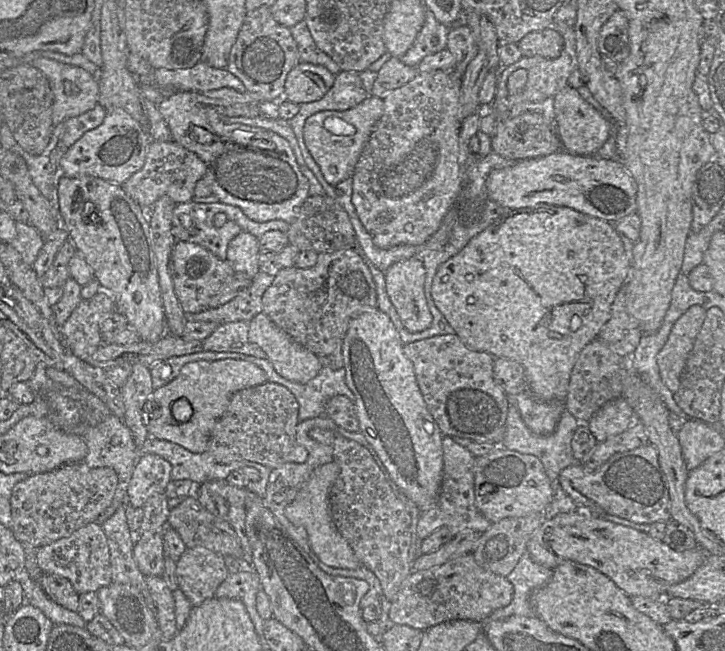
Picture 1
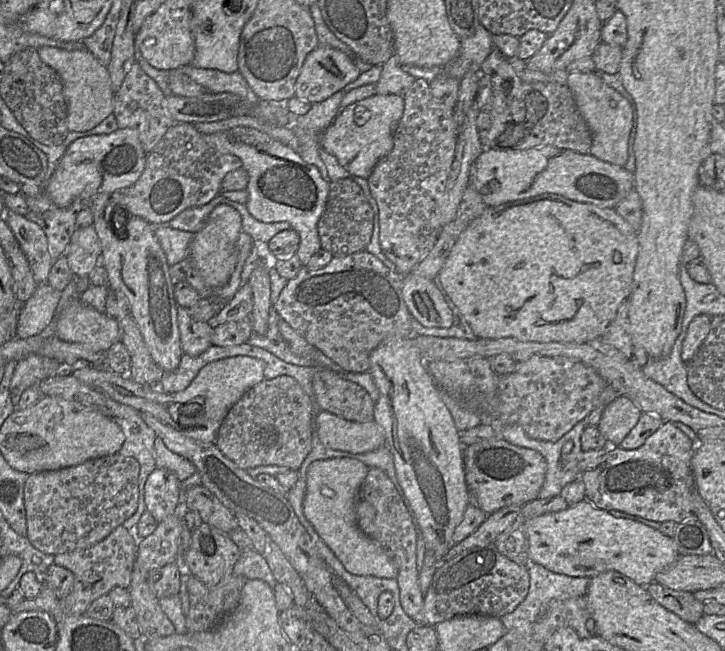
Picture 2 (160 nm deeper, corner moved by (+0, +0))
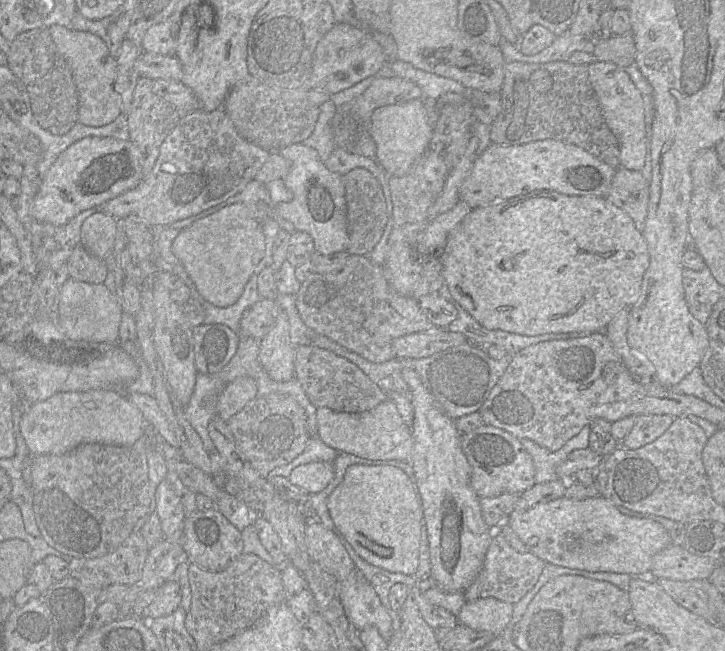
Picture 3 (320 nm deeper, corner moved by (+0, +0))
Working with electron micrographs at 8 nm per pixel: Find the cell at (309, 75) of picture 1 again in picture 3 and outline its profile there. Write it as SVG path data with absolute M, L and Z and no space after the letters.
M335 23L317 44L307 86L312 90L332 95L352 87L369 76L377 76L385 63L383 49L371 34L350 24Z

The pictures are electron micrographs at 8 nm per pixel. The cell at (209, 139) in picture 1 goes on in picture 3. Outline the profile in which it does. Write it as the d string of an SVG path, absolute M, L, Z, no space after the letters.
M302 143L271 152L278 152L290 164L283 182L293 193L293 199L275 205L278 217L292 223L297 231L310 234L314 240L316 253L329 255L347 252L349 239L343 176L330 171L319 153Z

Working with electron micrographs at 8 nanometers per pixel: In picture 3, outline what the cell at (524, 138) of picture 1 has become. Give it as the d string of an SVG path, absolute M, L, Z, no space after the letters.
M555 61L542 64L506 62L500 90L501 111L490 126L492 143L521 145L553 139L574 144L618 168L619 142L607 126L588 79L588 65Z

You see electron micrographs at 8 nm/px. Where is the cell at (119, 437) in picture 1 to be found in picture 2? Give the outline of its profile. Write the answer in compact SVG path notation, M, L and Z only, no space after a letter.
M105 394L103 397L110 401L107 400L105 407L96 407L96 409L101 414L112 418L120 426L125 435L125 441L118 454L131 456L139 462L138 486L145 486L148 476L157 468L154 449L157 435L141 418L140 412L114 401Z

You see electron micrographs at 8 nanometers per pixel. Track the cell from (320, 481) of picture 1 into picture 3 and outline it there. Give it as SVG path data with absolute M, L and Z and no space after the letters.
M352 464L327 505L336 528L361 558L389 572L415 576L423 508L415 480L404 471L392 466Z

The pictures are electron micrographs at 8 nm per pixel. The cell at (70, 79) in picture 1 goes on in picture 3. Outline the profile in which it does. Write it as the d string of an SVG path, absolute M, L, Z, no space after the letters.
M52 25L49 28L58 52L69 64L79 97L78 122L100 127L114 121L122 113L120 94L115 89L117 63L99 36L70 27Z

